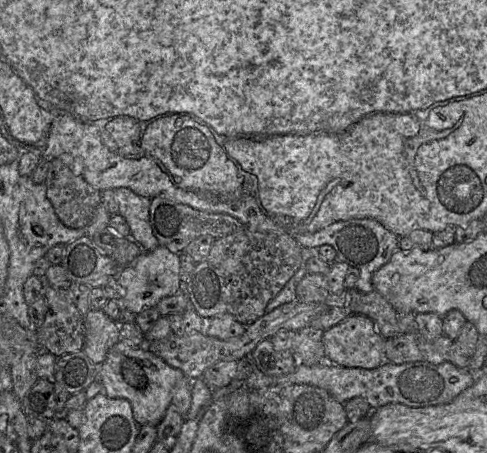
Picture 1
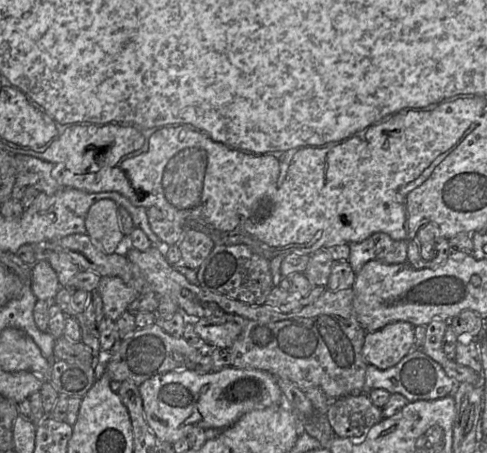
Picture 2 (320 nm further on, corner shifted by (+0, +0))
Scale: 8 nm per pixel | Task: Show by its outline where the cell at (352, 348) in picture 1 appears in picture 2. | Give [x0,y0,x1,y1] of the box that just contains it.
[362,321,415,370]

